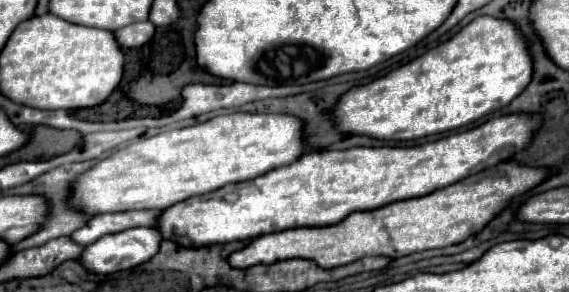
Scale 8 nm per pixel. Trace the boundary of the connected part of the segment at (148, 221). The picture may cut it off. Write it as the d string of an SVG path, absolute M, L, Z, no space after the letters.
M125 211L125 213L107 213L107 215L95 215L91 217L81 229L73 231L69 237L81 245L87 247L93 241L97 241L103 235L119 233L131 227L153 227L157 223L157 215L161 211Z

